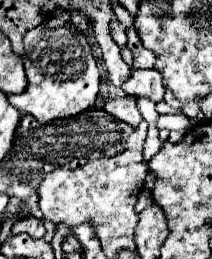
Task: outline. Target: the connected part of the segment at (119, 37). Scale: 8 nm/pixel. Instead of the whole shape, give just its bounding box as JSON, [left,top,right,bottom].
[111,17,127,49]

